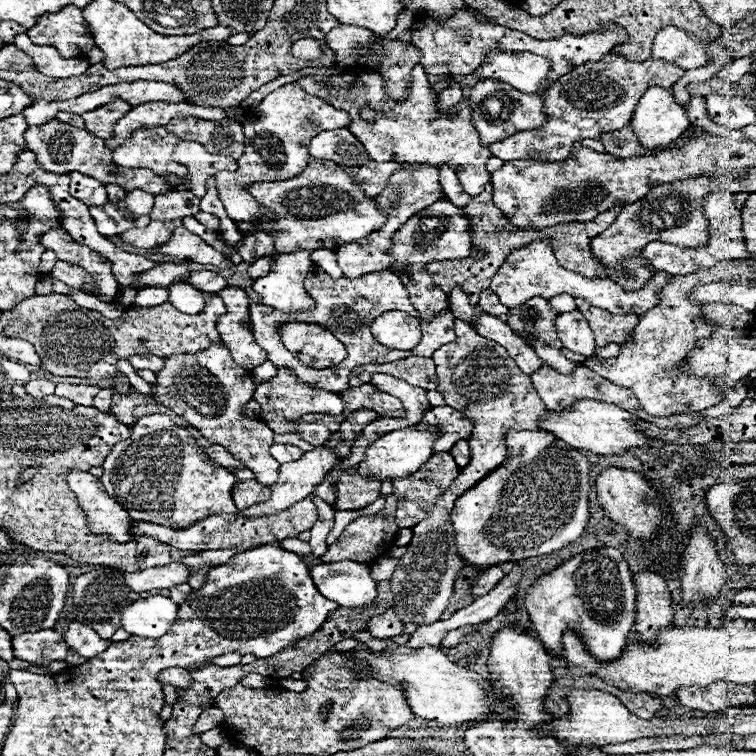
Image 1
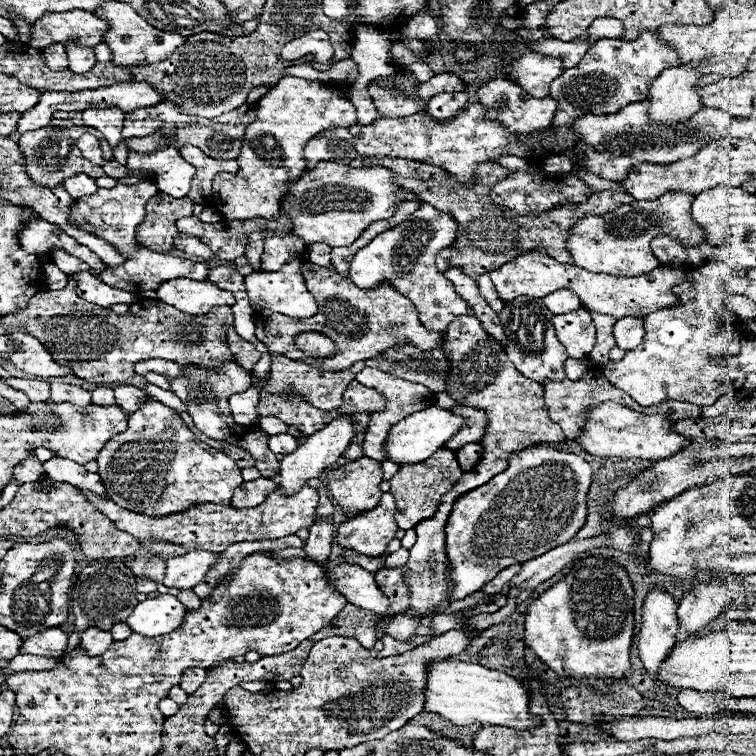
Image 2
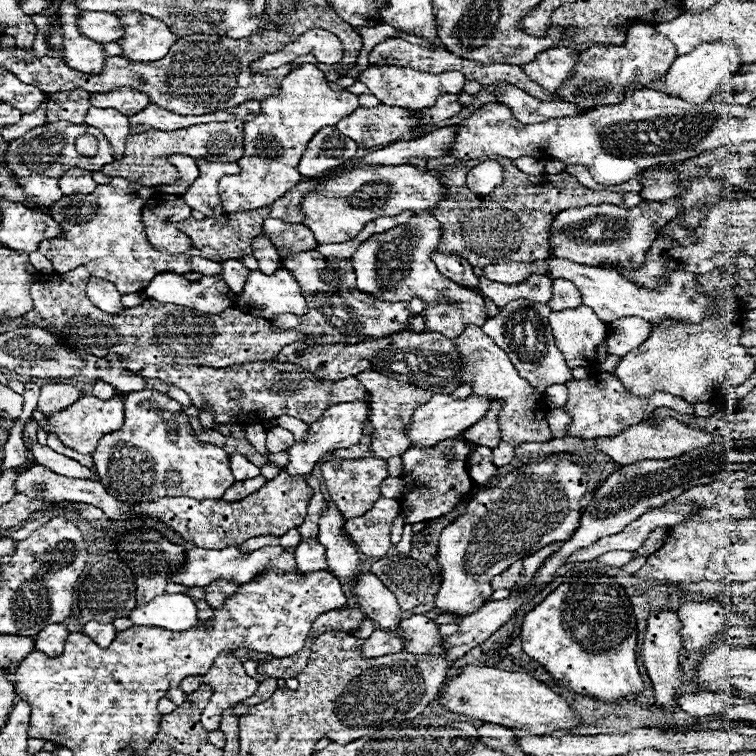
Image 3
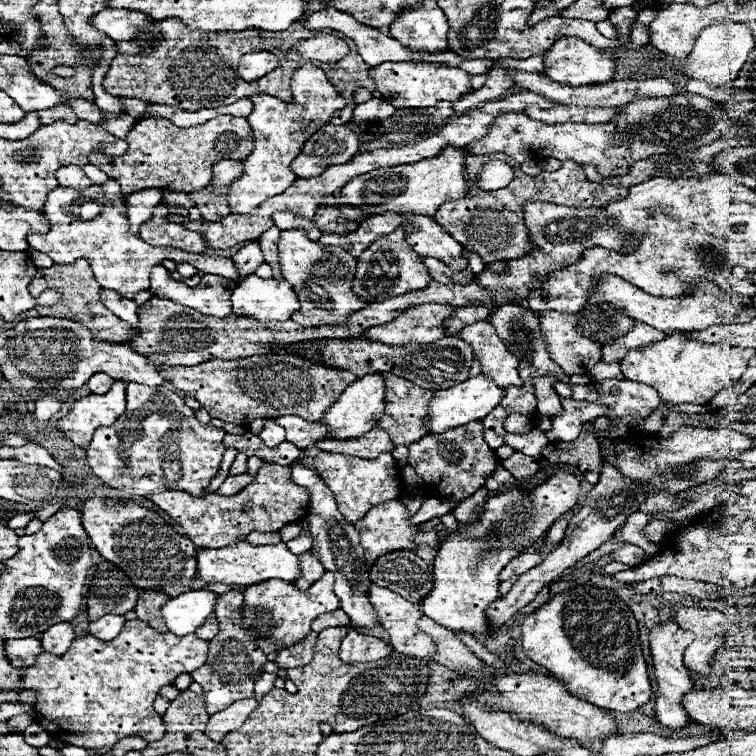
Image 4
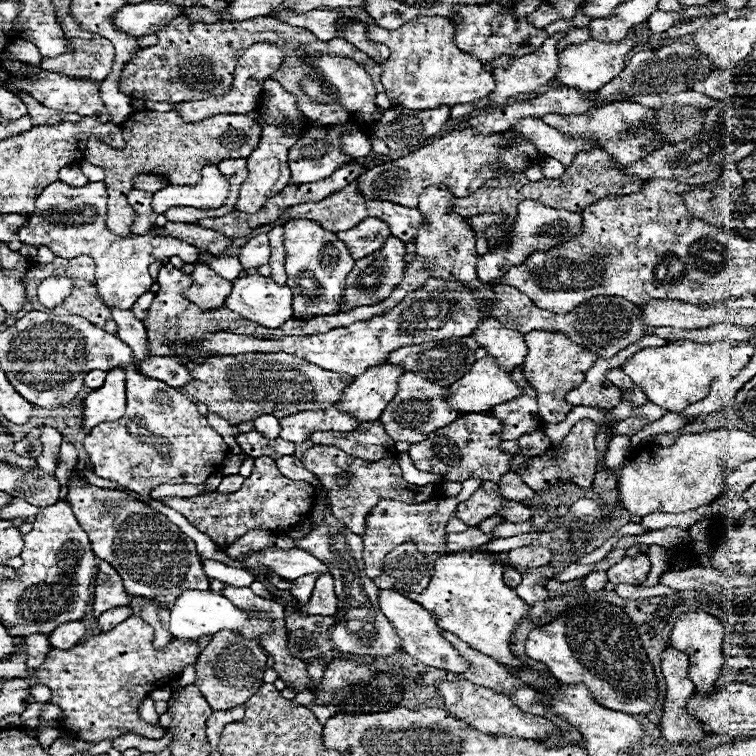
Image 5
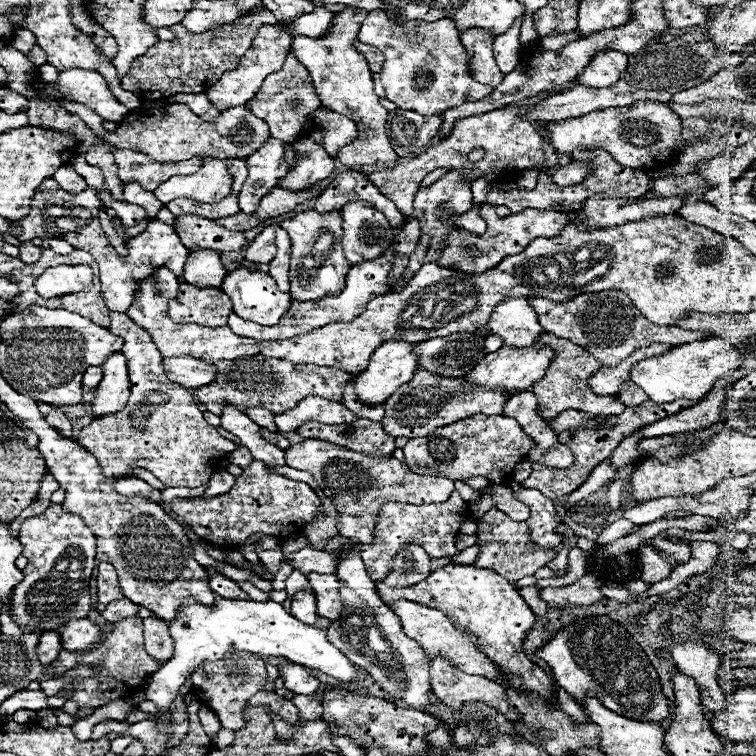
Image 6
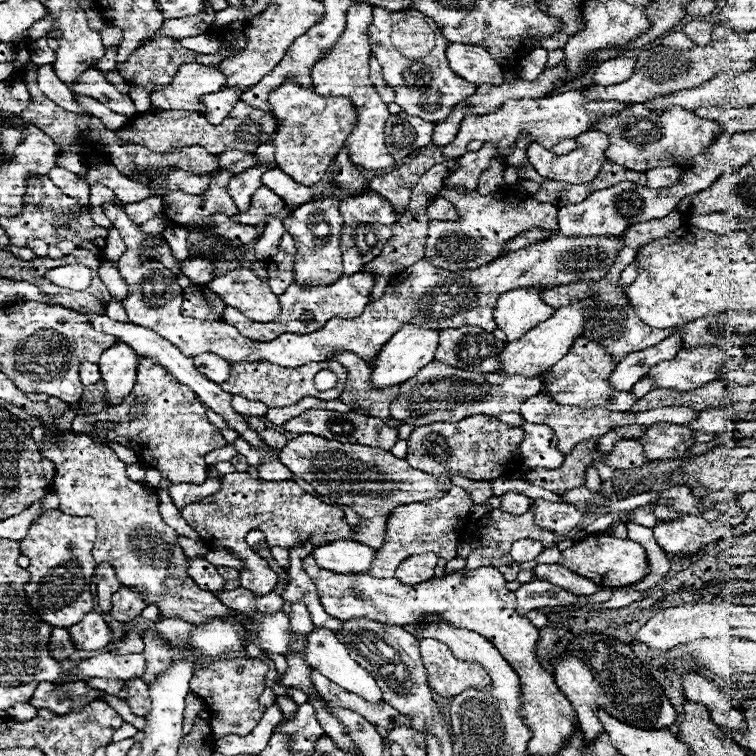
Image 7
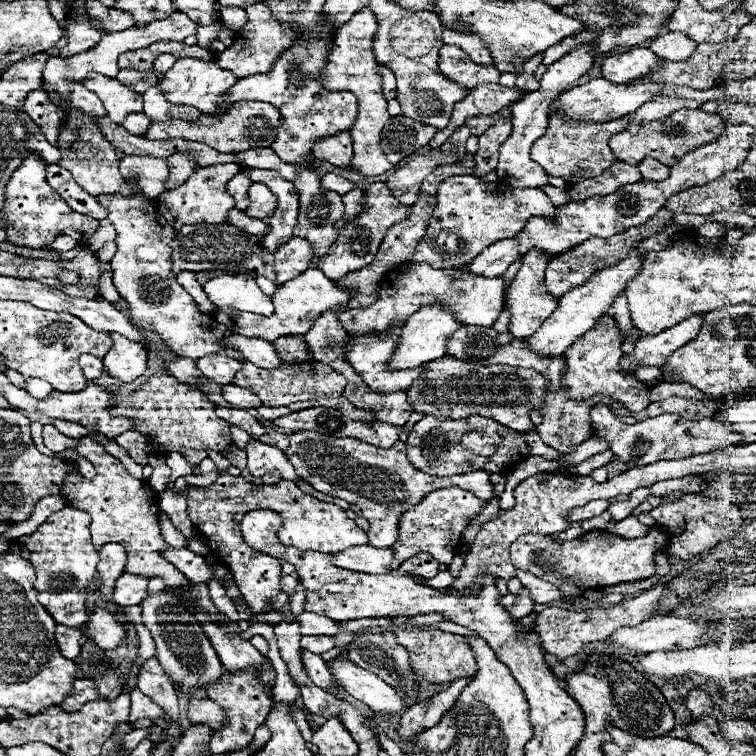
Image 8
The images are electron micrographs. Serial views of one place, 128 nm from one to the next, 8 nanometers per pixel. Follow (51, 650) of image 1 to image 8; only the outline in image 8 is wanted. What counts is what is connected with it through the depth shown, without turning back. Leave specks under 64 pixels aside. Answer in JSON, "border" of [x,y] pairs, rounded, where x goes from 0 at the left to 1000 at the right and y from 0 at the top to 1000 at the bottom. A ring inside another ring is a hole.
{"border":[[[127,804],[111,831],[114,841],[122,844],[135,860],[148,860],[164,852],[167,828],[153,820],[153,812],[140,804]]]}

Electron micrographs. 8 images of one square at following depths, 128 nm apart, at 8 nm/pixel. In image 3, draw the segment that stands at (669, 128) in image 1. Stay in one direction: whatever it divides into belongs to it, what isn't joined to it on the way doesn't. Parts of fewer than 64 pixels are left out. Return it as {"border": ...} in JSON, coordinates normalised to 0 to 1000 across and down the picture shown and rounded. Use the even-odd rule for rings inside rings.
{"border":[[[931,56],[921,61],[913,71],[897,74],[881,98],[881,124],[910,130],[910,135],[934,135],[939,124],[960,106],[968,103],[979,90],[979,71],[976,63],[966,56]]]}

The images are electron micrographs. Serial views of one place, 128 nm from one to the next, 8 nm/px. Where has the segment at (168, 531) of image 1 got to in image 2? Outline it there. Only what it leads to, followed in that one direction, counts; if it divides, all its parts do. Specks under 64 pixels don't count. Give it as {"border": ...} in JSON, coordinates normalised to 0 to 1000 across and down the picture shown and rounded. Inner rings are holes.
{"border":[[[402,640],[399,648],[386,656],[378,656],[373,646],[365,646],[352,656],[349,667],[339,672],[307,672],[307,669],[291,669],[275,664],[275,667],[259,667],[249,675],[222,683],[193,683],[167,672],[156,672],[156,667],[151,667],[146,659],[127,656],[119,648],[106,648],[106,653],[114,656],[114,661],[124,667],[135,680],[140,680],[159,701],[175,706],[183,714],[204,712],[204,714],[238,720],[254,728],[275,728],[275,730],[294,730],[312,717],[333,717],[339,712],[362,714],[362,712],[392,706],[394,701],[410,698],[415,693],[415,675],[421,669],[421,651],[407,640]]]}

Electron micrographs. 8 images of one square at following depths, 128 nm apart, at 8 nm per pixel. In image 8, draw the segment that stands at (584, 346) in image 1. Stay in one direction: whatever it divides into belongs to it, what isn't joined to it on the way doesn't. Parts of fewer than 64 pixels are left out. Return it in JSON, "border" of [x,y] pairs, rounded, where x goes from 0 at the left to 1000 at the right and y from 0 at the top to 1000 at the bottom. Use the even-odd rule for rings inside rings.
{"border":[[[799,415],[791,429],[778,437],[778,442],[767,444],[751,463],[751,484],[746,489],[743,511],[751,513],[754,526],[775,526],[783,521],[807,521],[810,532],[825,534],[833,545],[847,545],[860,534],[857,516],[862,511],[847,505],[841,497],[831,497],[820,487],[820,458],[823,458],[823,444],[820,439],[810,439],[810,418]]]}

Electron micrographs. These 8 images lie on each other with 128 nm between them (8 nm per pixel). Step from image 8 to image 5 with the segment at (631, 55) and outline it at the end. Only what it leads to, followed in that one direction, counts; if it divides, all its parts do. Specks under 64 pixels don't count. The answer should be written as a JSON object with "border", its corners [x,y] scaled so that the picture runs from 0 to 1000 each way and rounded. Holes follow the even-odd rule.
{"border":[[[852,40],[847,45],[839,45],[836,50],[828,50],[825,56],[788,56],[788,53],[778,53],[770,58],[754,58],[749,66],[741,66],[741,98],[735,101],[735,106],[741,106],[746,114],[757,114],[757,116],[767,116],[772,122],[788,122],[794,119],[794,114],[804,111],[810,103],[815,103],[815,98],[820,98],[820,93],[825,93],[825,77],[828,71],[839,63],[847,61],[852,56],[857,56],[860,50],[860,40]]]}

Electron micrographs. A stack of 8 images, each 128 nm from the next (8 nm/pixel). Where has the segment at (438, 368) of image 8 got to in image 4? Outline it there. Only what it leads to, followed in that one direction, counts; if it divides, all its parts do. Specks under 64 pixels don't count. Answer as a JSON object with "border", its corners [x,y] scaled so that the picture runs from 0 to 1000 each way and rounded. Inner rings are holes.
{"border":[[[508,495],[508,503],[511,503],[511,542],[508,542],[508,550],[503,553],[500,563],[516,574],[516,579],[524,590],[529,590],[529,587],[542,590],[545,585],[553,585],[556,579],[561,579],[566,574],[566,569],[563,569],[566,532],[571,526],[571,516],[556,513],[548,505],[529,500],[529,497],[519,497],[519,495]]]}

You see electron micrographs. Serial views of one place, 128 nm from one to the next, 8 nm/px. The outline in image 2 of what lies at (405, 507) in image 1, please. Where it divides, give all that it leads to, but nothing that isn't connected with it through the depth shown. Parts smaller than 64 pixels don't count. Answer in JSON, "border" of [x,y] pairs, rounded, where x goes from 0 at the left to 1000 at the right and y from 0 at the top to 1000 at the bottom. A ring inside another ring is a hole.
{"border":[[[582,593],[579,598],[574,598],[569,606],[563,606],[561,611],[553,614],[534,614],[529,616],[529,622],[524,624],[524,630],[516,635],[516,651],[524,659],[524,690],[526,698],[540,701],[548,698],[553,690],[571,685],[571,680],[579,675],[585,656],[598,648],[598,643],[611,632],[611,622],[603,606],[601,595],[593,593]]]}

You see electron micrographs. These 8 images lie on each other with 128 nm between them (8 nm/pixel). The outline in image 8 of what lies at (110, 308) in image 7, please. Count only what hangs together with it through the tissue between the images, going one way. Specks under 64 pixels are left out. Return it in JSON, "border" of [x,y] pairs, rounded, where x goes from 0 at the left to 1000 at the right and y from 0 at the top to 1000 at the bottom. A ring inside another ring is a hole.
{"border":[[[130,344],[130,352],[132,352],[132,389],[135,389],[135,394],[140,394],[146,399],[156,399],[159,389],[153,386],[151,376],[148,376],[148,354],[146,354],[146,347]]]}

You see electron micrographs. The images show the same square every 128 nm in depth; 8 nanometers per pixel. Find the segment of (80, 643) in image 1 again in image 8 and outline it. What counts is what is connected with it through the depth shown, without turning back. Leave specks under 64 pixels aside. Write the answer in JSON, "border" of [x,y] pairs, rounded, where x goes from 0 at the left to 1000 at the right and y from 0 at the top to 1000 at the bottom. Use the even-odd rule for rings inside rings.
{"border":[[[161,757],[151,775],[151,796],[159,802],[180,802],[180,796],[185,796],[185,791],[193,783],[193,772],[196,765],[190,762]]]}

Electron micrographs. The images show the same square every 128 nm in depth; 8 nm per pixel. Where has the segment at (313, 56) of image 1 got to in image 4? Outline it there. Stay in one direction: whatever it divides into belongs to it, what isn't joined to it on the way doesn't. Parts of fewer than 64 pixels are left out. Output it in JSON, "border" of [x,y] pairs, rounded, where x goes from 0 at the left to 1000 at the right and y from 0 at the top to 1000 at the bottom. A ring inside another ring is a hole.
{"border":[[[344,66],[344,69],[328,69],[317,77],[315,98],[323,108],[336,108],[339,103],[347,103],[362,90],[368,90],[368,77],[360,69]]]}

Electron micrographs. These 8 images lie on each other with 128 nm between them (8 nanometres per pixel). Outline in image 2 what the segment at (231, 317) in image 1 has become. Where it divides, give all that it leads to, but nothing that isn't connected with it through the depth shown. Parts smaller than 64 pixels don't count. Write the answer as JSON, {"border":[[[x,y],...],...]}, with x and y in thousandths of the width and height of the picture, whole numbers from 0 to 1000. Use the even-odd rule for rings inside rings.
{"border":[[[230,368],[220,370],[206,384],[209,397],[220,399],[238,413],[246,415],[275,415],[283,405],[307,405],[310,392],[302,384],[288,381],[286,376],[270,372],[251,370],[251,368]],[[302,434],[302,458],[307,463],[307,471],[323,489],[333,489],[344,476],[344,466],[339,466],[331,452],[323,452],[307,434]]]}

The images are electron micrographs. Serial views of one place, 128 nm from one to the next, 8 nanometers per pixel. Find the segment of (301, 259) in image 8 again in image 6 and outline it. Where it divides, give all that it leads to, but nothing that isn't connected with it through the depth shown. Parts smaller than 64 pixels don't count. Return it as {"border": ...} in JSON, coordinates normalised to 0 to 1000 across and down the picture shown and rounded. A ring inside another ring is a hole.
{"border":[[[368,302],[365,304],[365,325],[368,333],[365,339],[357,344],[357,365],[365,370],[368,381],[373,386],[384,386],[384,370],[381,370],[381,352],[384,352],[384,315],[381,310]]]}

